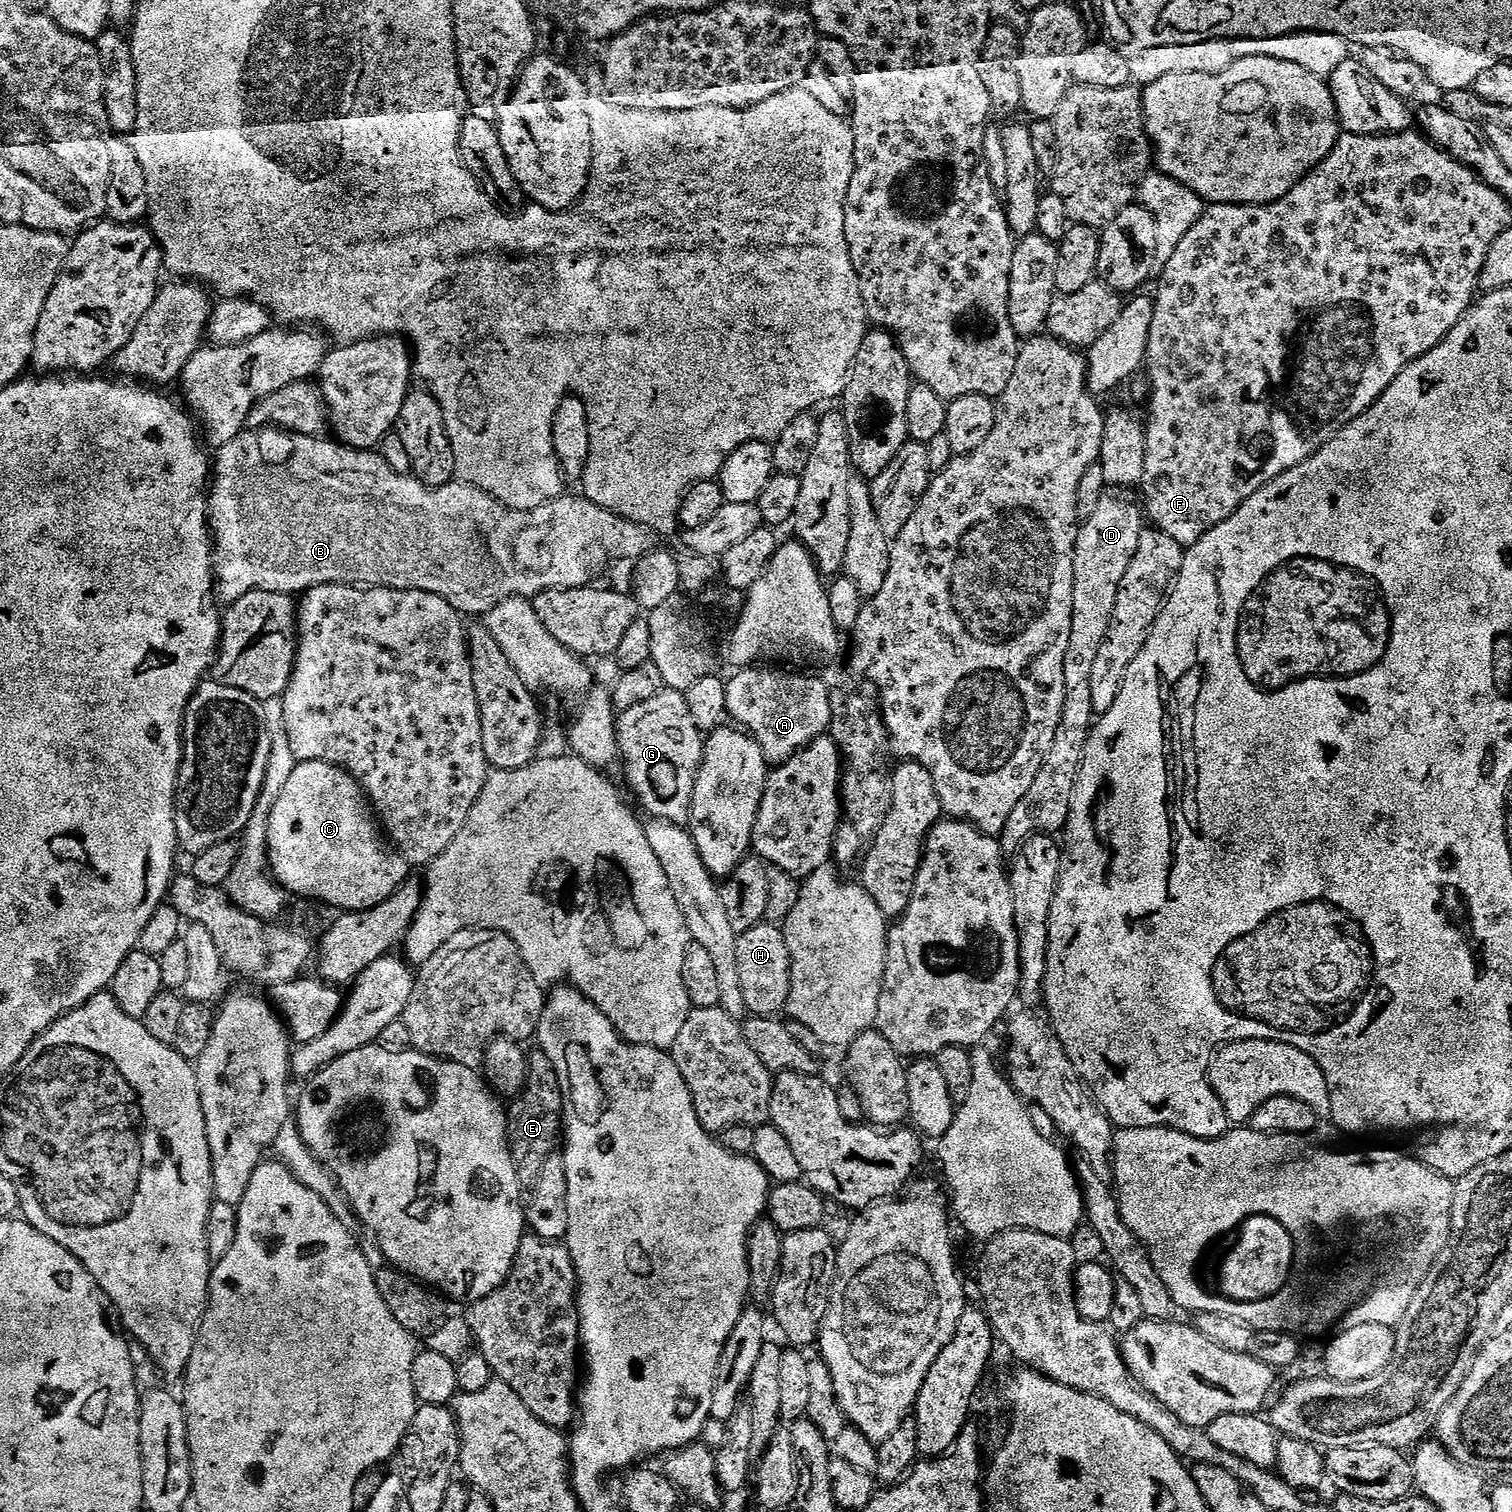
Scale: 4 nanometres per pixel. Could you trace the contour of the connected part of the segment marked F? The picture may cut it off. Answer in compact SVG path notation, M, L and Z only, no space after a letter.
M1392 134L1387 138L1382 136L1350 136L1341 135L1338 142L1338 148L1331 163L1320 173L1315 176L1302 190L1295 192L1286 203L1279 204L1276 208L1271 208L1265 212L1235 212L1234 210L1208 210L1205 211L1204 217L1198 222L1198 226L1194 226L1194 230L1186 238L1186 242L1182 242L1182 246L1178 250L1178 254L1174 258L1174 262L1163 273L1164 293L1158 296L1158 323L1156 333L1152 335L1152 345L1146 354L1146 362L1144 363L1144 371L1140 382L1144 386L1144 400L1142 399L1142 407L1144 410L1144 445L1142 446L1142 466L1140 467L1140 475L1138 483L1140 483L1140 497L1138 503L1144 509L1144 522L1151 531L1158 534L1166 534L1166 538L1170 538L1170 542L1174 542L1182 549L1189 549L1198 542L1202 542L1202 538L1206 538L1206 534L1210 534L1210 530L1214 530L1218 526L1222 526L1222 522L1226 522L1234 514L1238 514L1238 510L1247 500L1254 498L1254 494L1258 494L1262 490L1271 488L1280 483L1285 476L1289 476L1296 468L1317 456L1320 451L1334 443L1338 438L1338 434L1342 434L1344 427L1350 422L1354 422L1354 418L1358 418L1372 403L1388 389L1390 382L1394 382L1394 378L1398 378L1398 374L1402 374L1402 370L1406 370L1406 366L1410 366L1418 358L1422 358L1430 350L1434 350L1434 346L1438 346L1450 334L1450 330L1454 330L1454 326L1458 326L1469 308L1472 307L1478 296L1480 286L1480 275L1482 274L1482 262L1486 262L1486 254L1490 250L1492 243L1499 238L1502 231L1502 223L1488 208L1483 208L1476 200L1471 200L1468 196L1456 192L1456 188L1440 173L1440 168L1436 165L1436 156L1438 152L1435 147L1425 146L1419 135L1413 134Z

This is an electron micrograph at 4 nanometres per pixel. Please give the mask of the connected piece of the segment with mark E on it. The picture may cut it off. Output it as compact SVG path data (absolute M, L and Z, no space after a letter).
M533 1051L530 1056L530 1079L524 1095L517 1096L507 1109L508 1149L512 1151L521 1189L536 1188L550 1158L557 1155L565 1111L566 1092L561 1077L543 1052Z

